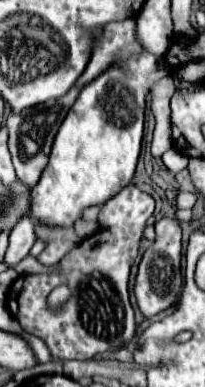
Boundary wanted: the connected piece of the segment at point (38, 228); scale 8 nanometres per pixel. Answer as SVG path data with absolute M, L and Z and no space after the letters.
M35 221L35 235L49 241L47 247L43 249L43 253L37 257L37 261L41 265L59 263L61 257L65 253L69 253L81 241L73 229L61 229L61 227L53 227L53 225L43 225L39 221Z

